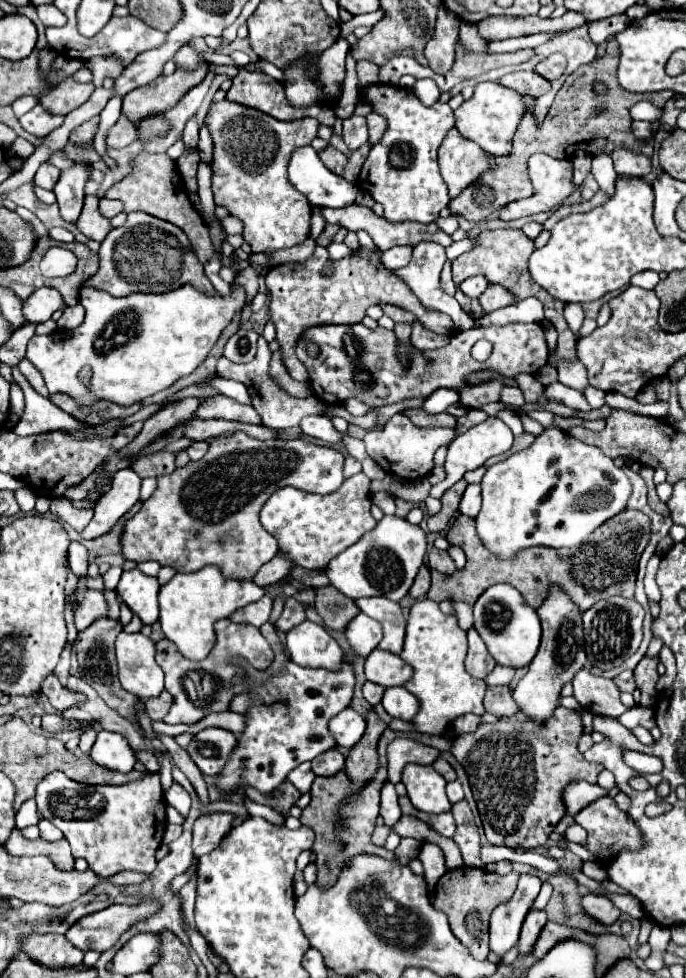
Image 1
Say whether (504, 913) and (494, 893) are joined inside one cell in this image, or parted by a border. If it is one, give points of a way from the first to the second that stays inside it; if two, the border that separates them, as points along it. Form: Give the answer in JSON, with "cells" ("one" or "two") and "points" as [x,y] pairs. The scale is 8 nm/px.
{"cells":"two","points":[[490,951],[489,922],[491,914],[499,904],[509,902],[513,898],[520,875]]}

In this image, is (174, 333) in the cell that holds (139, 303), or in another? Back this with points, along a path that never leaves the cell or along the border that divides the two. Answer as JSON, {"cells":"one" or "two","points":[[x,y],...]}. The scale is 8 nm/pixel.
{"cells":"one","points":[[154,323]]}

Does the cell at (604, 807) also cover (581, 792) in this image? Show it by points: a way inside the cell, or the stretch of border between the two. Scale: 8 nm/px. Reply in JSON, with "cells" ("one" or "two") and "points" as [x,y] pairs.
{"cells":"two","points":[[574,817],[583,808],[595,802],[595,800],[608,796]]}

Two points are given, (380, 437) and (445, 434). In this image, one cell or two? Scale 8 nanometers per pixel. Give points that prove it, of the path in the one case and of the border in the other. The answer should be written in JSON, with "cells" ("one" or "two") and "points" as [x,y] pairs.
{"cells":"one","points":[[411,446]]}

